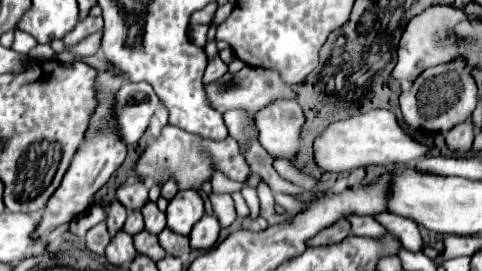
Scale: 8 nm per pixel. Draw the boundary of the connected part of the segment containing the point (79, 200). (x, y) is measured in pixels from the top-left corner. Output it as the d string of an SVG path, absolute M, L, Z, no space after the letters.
M98 72L100 104L98 104L96 112L92 114L92 122L90 122L90 128L86 130L86 138L80 144L68 172L64 174L62 184L58 186L58 190L52 194L52 198L48 200L48 204L44 208L44 214L40 220L40 236L44 234L44 230L48 230L52 226L60 226L64 222L70 222L74 216L80 216L82 212L86 212L94 194L108 182L108 178L124 162L126 144L120 140L120 136L116 136L116 124L112 120L112 96L116 94L116 88L120 88L120 84L122 84L120 76L114 76L110 72Z

